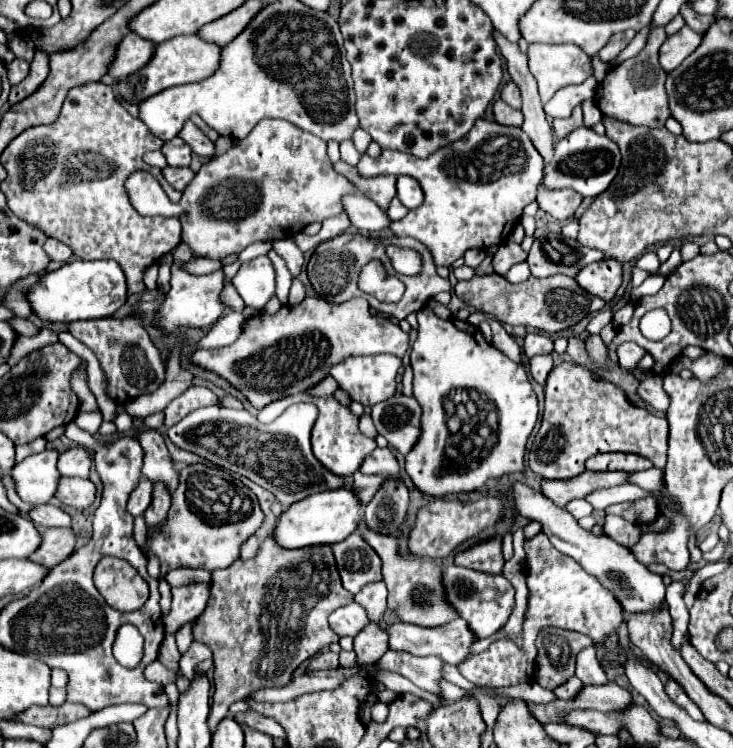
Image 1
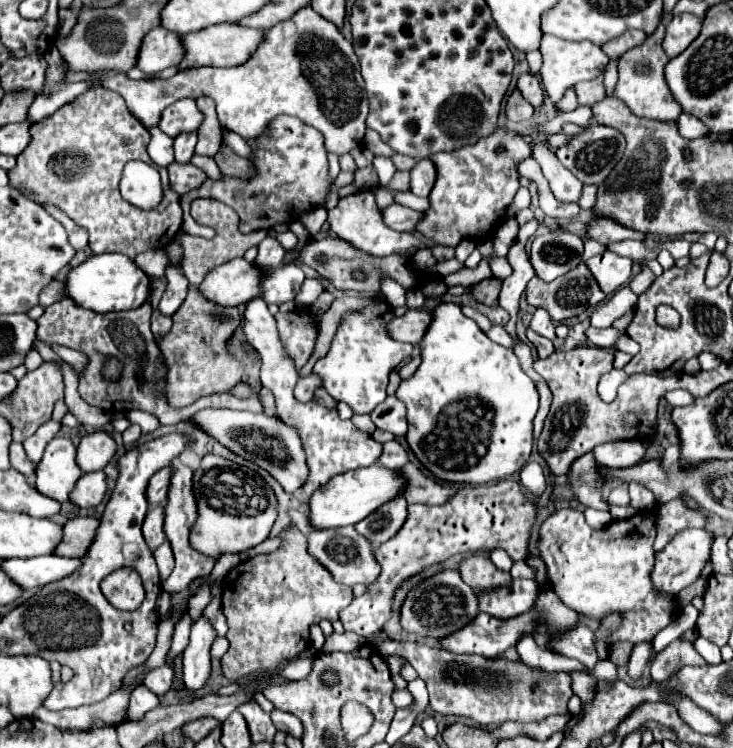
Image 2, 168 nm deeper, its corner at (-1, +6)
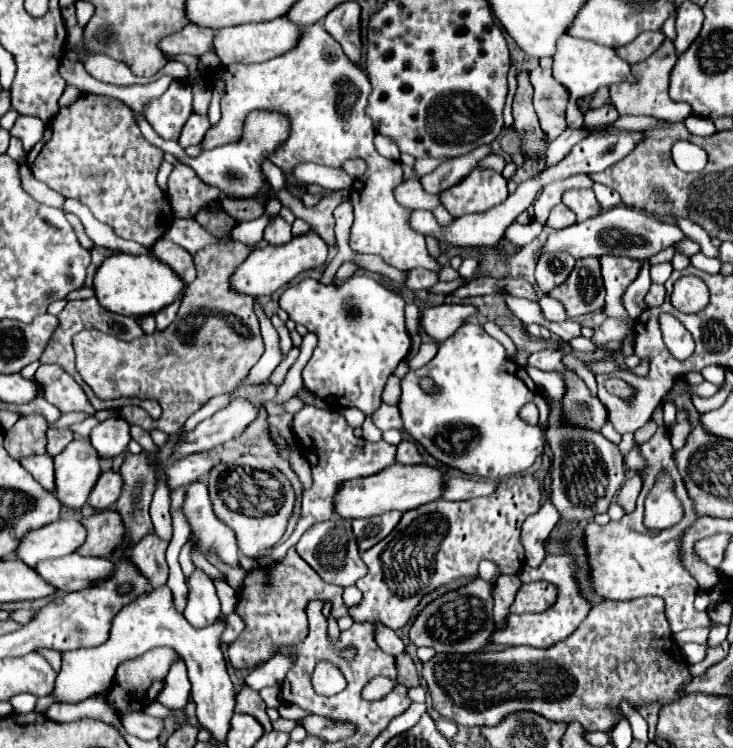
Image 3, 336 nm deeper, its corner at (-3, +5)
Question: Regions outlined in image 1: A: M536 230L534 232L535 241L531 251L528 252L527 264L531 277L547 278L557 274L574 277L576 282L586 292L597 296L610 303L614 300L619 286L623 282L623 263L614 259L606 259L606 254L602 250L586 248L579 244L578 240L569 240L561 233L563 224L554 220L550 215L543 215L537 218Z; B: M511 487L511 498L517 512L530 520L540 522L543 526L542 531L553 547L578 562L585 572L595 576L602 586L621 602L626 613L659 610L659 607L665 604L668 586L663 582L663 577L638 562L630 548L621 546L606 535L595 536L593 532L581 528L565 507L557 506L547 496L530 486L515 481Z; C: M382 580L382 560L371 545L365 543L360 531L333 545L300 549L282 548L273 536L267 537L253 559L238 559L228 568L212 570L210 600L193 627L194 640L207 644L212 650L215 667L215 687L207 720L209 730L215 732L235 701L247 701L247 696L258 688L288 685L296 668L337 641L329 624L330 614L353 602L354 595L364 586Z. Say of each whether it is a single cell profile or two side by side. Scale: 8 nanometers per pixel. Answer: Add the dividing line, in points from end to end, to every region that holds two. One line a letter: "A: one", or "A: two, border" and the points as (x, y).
A: two, border (605, 259), (587, 263), (573, 276)
B: one
C: two, border (330, 545), (329, 547), (332, 551), (341, 584), (353, 595)

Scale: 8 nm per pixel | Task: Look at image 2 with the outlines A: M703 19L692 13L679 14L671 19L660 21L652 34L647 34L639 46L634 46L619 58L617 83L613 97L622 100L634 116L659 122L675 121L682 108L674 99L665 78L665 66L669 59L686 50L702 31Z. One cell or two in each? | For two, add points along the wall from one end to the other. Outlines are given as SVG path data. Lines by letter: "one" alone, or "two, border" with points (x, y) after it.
A: two, border (666, 22), (660, 45), (665, 55), (669, 58)

